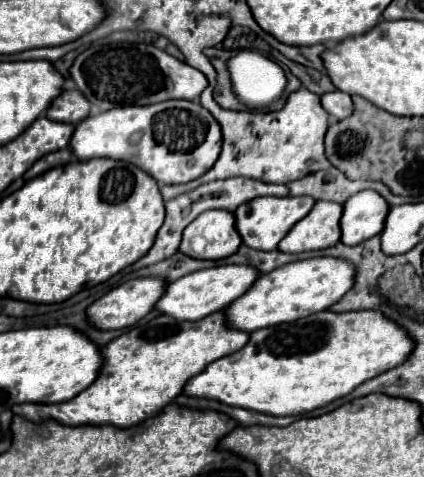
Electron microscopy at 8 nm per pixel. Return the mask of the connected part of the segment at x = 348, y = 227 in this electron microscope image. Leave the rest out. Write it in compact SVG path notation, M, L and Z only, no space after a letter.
M359 191L343 203L341 241L345 245L359 245L383 231L389 213L387 201L375 191Z

